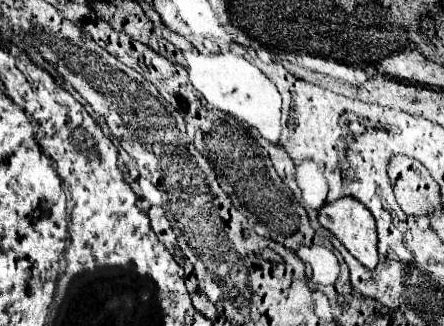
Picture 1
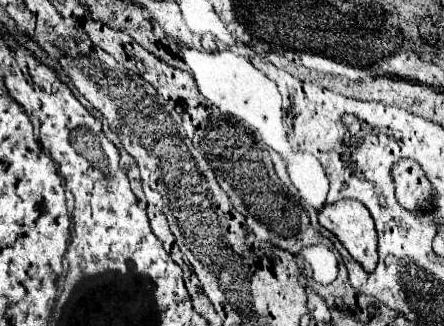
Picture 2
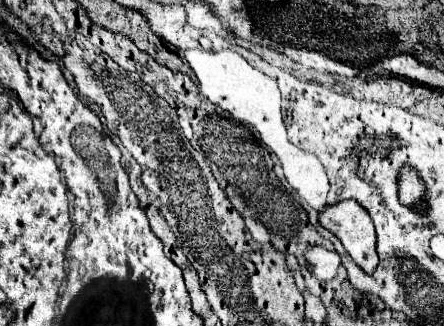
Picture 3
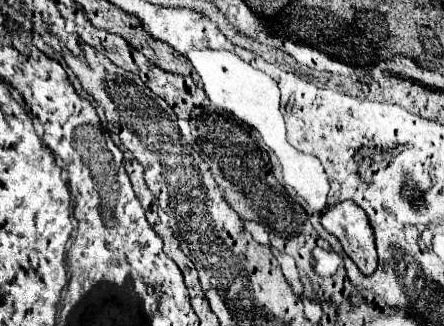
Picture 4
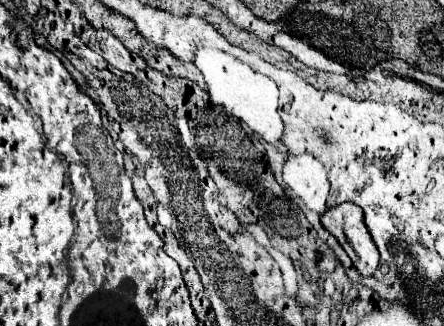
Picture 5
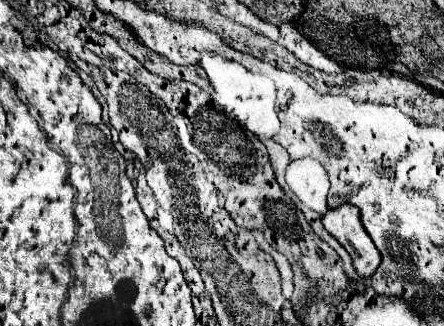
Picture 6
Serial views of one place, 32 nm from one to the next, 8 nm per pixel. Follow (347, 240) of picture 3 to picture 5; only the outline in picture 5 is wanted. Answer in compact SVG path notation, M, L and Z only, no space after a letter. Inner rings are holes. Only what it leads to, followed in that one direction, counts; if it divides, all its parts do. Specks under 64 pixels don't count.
M344 202L322 216L322 226L336 236L362 276L372 276L378 268L378 250L364 222L364 212L354 202Z

